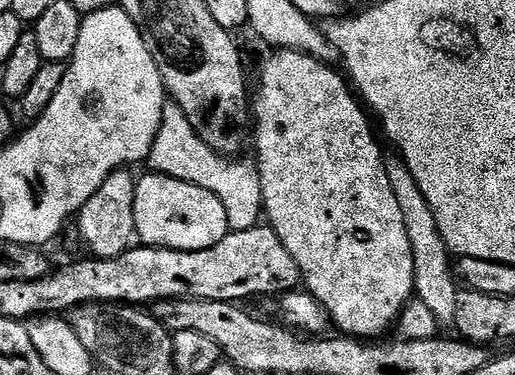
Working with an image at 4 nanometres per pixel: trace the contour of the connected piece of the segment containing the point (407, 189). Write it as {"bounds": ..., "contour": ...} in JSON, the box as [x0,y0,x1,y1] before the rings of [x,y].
{"bounds":[386,155,461,326],"contour":[[[399,155],[387,158],[386,175],[390,175],[390,187],[394,187],[398,208],[402,211],[402,223],[406,223],[406,235],[410,235],[410,249],[414,251],[415,300],[426,303],[426,307],[430,307],[430,311],[440,320],[441,326],[451,326],[458,315],[461,290],[454,272],[453,254],[442,239],[442,231],[438,231],[438,219],[434,219],[434,211],[430,211],[426,195],[422,195],[414,175],[410,175],[410,167],[406,167]]]}

